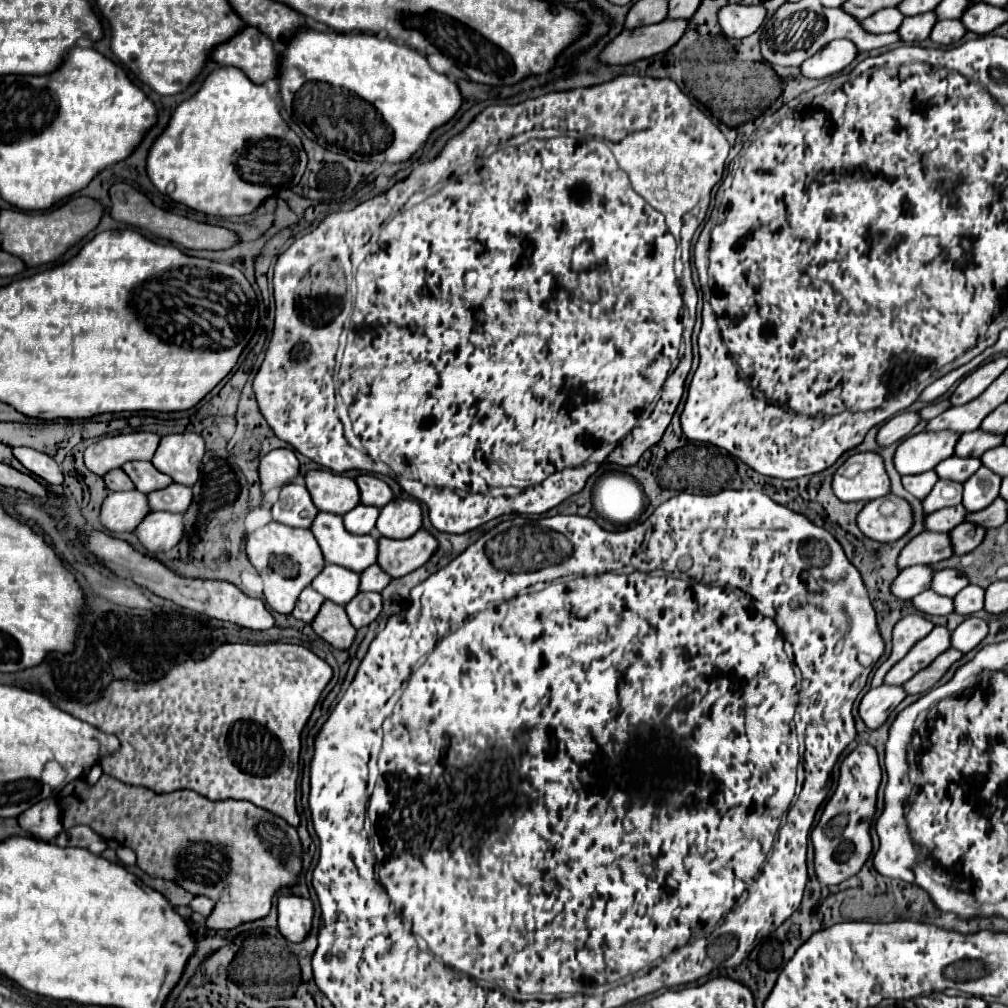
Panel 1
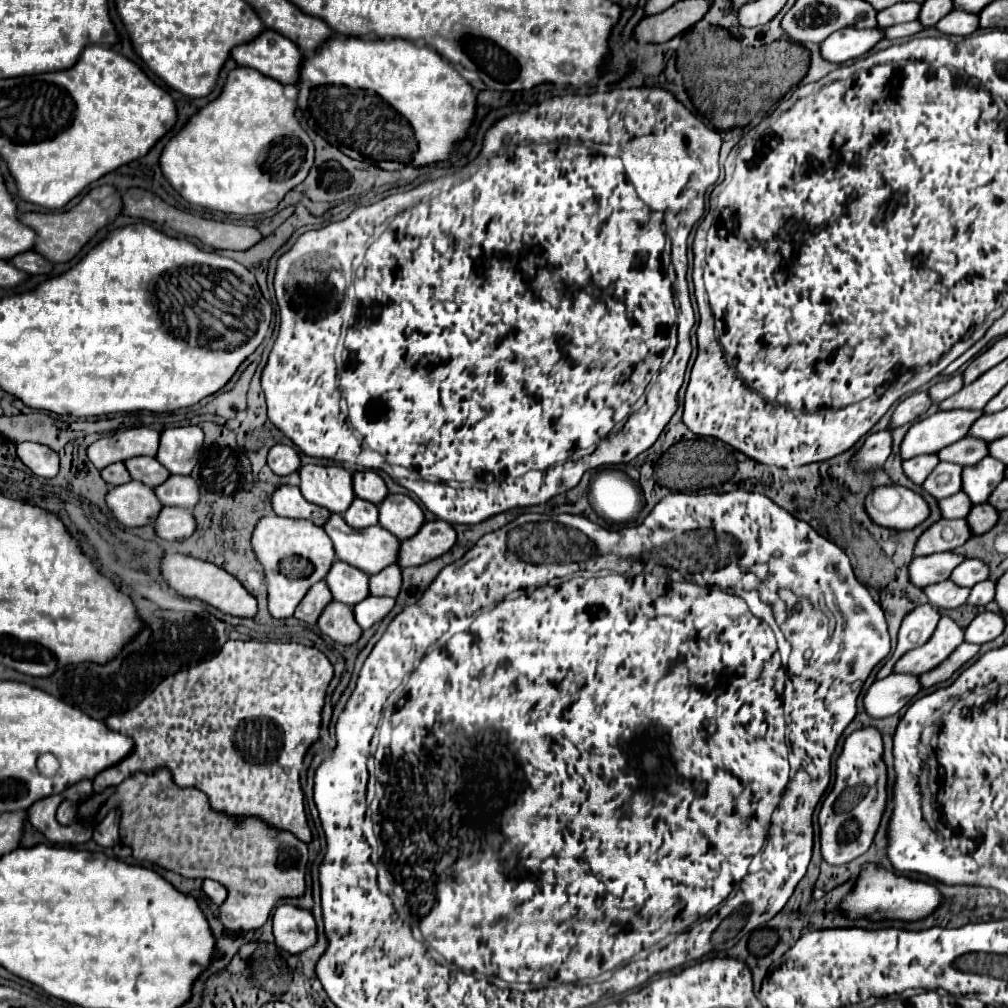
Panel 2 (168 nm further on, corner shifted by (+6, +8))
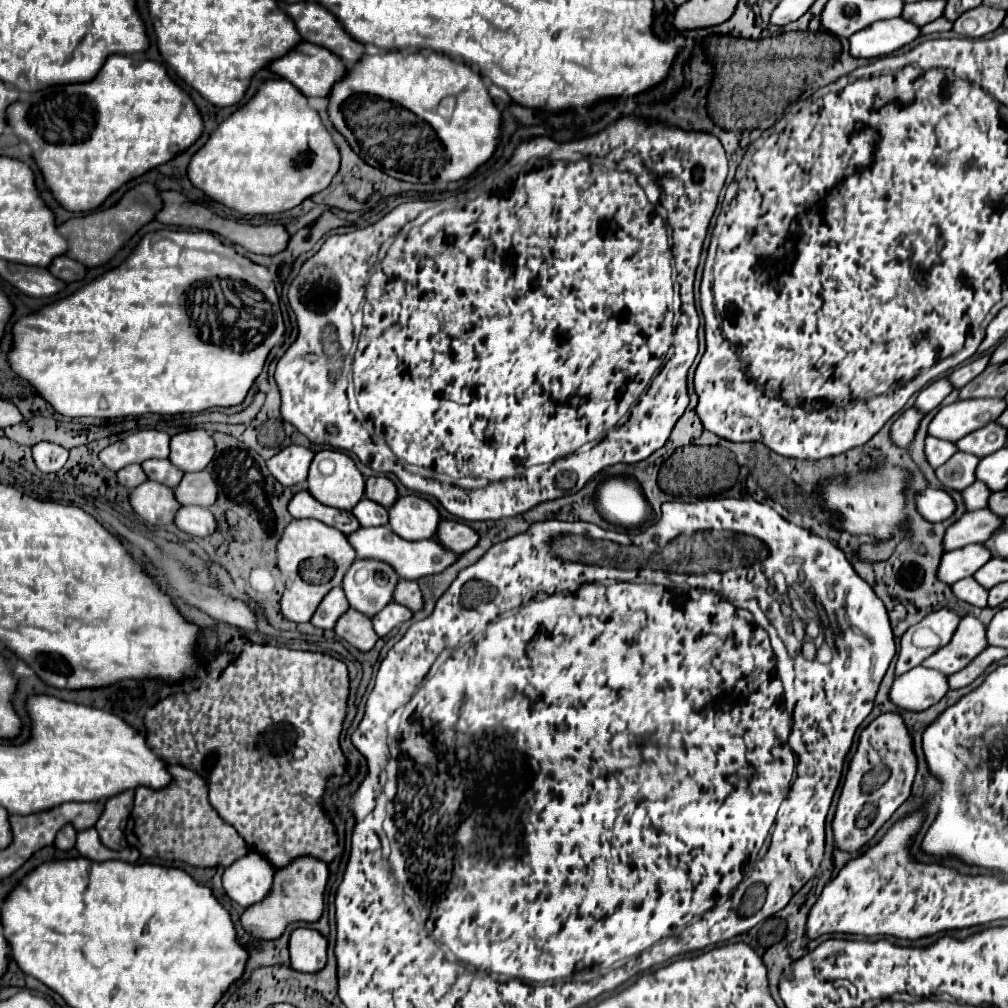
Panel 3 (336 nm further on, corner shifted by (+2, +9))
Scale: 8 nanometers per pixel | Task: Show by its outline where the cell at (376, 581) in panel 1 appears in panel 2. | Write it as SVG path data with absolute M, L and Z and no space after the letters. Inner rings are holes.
M389 565L389 569L383 569L381 573L371 575L369 585L371 585L371 595L395 599L401 589L401 567Z

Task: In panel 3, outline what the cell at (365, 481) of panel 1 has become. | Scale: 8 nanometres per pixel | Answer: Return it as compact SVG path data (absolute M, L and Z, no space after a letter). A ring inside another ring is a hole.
M371 476L365 482L365 496L385 508L389 508L397 500L395 484L385 476Z

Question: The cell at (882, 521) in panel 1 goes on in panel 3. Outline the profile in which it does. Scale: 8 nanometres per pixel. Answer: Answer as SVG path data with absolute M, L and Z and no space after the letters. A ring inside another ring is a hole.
M931 486L915 494L915 506L917 512L929 522L943 522L955 510L955 502L951 500L951 496L945 490L937 490Z

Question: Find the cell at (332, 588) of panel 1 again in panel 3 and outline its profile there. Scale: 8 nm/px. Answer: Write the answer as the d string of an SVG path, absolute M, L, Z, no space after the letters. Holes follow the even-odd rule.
M355 560L343 578L343 592L351 608L365 616L377 614L393 600L393 588L399 576L379 560Z

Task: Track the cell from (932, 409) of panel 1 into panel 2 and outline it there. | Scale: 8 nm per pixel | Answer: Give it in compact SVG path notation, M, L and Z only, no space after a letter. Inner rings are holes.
M957 373L957 375L953 375L951 379L941 379L941 381L935 383L933 387L929 387L929 395L931 395L933 401L939 401L939 403L941 403L943 399L951 397L953 393L957 393L961 387L963 387L963 375Z

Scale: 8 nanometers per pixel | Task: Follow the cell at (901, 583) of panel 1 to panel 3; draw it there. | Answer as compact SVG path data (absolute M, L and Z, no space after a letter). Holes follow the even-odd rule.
M971 544L953 552L945 552L937 566L937 578L945 584L953 584L971 576L991 558L991 552L983 544Z

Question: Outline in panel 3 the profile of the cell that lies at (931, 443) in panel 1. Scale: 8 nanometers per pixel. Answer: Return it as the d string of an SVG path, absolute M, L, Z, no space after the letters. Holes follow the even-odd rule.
M957 400L949 406L943 406L931 420L927 432L929 436L957 442L969 432L979 430L981 426L995 422L995 418L1007 408L1003 400Z

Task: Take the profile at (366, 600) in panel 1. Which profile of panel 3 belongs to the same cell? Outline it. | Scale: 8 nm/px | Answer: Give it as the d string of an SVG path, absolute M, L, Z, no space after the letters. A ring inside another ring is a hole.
M389 602L381 612L377 612L371 622L373 622L373 628L379 636L385 636L387 632L391 632L395 626L399 626L401 622L409 620L411 618L411 610L397 604L397 602Z

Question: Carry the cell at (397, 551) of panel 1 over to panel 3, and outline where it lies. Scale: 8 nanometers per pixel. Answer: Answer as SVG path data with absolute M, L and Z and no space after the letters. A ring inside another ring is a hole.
M443 520L437 528L437 540L441 540L439 544L455 554L467 552L469 548L473 548L477 544L477 534L473 532L471 526L463 524L463 522L453 522L453 520Z

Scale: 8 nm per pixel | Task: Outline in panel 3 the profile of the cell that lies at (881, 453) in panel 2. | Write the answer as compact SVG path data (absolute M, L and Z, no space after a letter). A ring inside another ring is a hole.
M915 408L905 410L905 412L891 424L891 442L893 442L897 448L909 446L909 442L911 442L913 436L915 436L915 430L917 430L921 418L923 418L923 414L917 412Z

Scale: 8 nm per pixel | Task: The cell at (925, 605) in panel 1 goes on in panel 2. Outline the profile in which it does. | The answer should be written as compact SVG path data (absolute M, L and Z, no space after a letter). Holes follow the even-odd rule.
M941 581L941 583L929 585L929 587L925 587L925 593L927 593L931 605L945 607L945 609L961 607L963 603L967 603L967 597L969 597L969 589L959 587L953 581Z

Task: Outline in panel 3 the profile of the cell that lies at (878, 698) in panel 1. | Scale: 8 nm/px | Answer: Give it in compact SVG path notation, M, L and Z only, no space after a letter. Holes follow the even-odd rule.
M915 666L895 678L889 690L889 702L901 710L927 710L949 690L945 680L947 676L937 670Z

